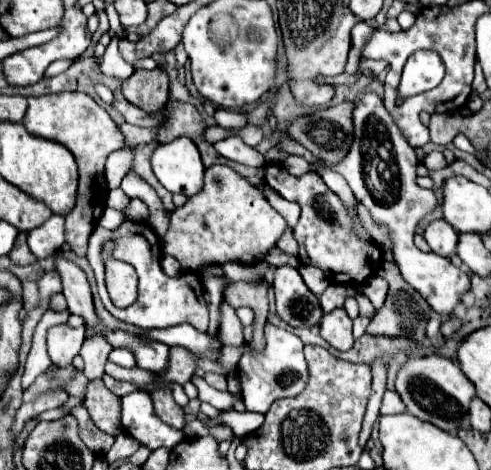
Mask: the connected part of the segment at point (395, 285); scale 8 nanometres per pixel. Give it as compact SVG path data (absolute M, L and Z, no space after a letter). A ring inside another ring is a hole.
M382 263L378 269L378 275L388 281L388 295L382 309L376 313L376 317L368 325L368 333L372 335L402 335L412 339L424 339L426 335L426 321L428 321L428 303L426 299L412 289L404 277L400 275L400 269L396 263Z

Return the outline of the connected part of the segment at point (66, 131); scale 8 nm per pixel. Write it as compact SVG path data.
M58 93L58 95L42 95L42 97L28 97L28 109L24 117L24 127L32 135L40 135L44 139L58 141L66 145L72 155L76 157L80 183L76 196L76 203L72 211L66 215L66 243L72 247L76 255L86 255L88 237L96 227L104 211L104 197L106 197L106 181L104 181L104 163L106 157L124 147L124 137L110 115L86 93Z

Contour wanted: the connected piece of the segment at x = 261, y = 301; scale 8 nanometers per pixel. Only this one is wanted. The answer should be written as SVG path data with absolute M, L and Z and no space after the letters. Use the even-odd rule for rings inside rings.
M246 281L232 283L224 291L224 299L234 309L238 309L242 305L248 305L254 309L254 313L256 313L254 335L244 345L250 345L254 349L264 349L264 325L266 325L266 315L268 315L268 287L266 287L266 283L264 281L256 283L256 285L250 285Z

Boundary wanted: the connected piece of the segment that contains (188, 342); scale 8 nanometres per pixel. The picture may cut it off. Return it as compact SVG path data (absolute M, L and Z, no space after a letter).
M176 325L172 329L150 329L142 335L146 341L158 341L164 345L182 345L194 353L204 353L208 347L220 347L218 337L208 337L206 333L196 331L192 325Z

